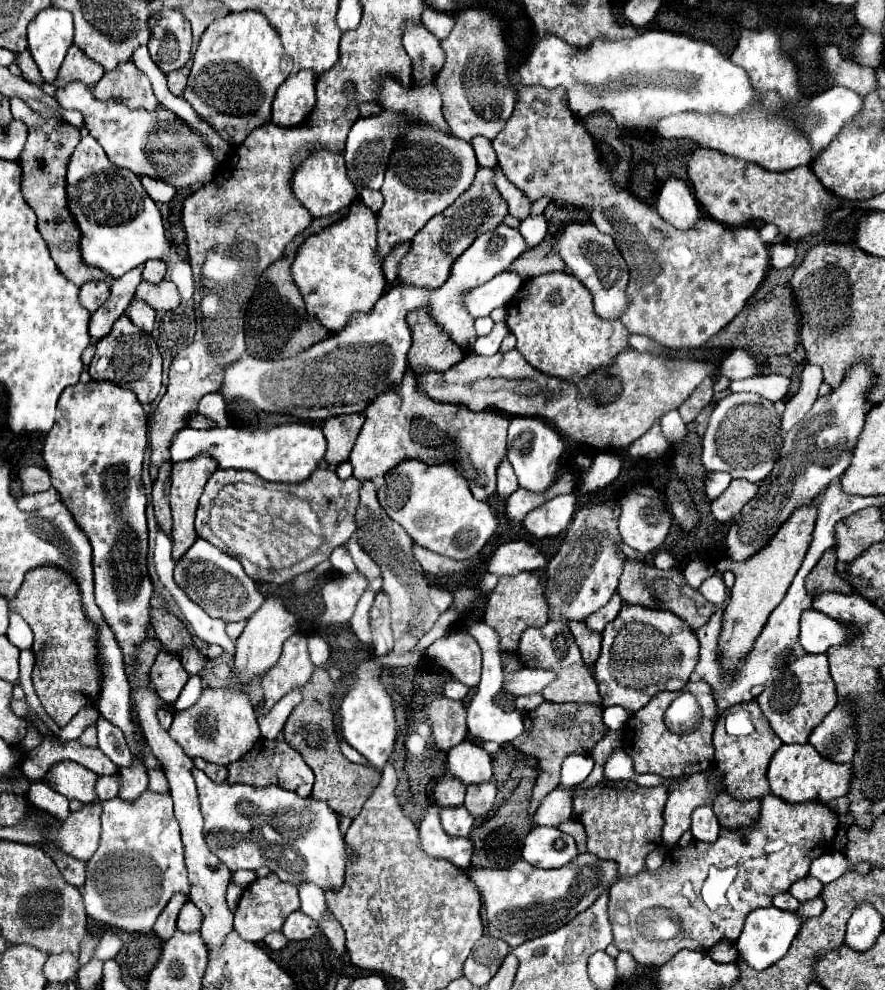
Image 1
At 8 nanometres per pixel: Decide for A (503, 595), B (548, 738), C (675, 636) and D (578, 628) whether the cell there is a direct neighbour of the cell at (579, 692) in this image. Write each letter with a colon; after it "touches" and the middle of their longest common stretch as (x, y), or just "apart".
A: touches (528, 628)
B: touches (571, 702)
C: touches (597, 686)
D: touches (578, 647)

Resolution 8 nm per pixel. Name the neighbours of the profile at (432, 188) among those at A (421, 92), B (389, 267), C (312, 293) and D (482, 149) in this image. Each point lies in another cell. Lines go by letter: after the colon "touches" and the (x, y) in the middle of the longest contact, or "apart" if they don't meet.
A: touches (394, 147)
B: touches (394, 247)
C: touches (376, 237)
D: touches (474, 154)

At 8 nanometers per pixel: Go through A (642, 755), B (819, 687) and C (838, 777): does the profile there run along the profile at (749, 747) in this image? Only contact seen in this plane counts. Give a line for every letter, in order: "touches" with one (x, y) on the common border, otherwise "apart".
A: touches (712, 741)
B: touches (775, 732)
C: touches (767, 769)

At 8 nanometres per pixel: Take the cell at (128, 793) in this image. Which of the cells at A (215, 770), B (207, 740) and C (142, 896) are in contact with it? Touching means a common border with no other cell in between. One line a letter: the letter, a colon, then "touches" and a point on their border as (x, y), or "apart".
A: apart
B: apart
C: touches (132, 800)

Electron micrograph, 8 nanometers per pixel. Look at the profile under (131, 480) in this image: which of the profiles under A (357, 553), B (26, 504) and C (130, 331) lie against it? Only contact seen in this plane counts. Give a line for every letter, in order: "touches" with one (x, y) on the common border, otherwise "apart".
A: apart
B: touches (56, 491)
C: touches (128, 389)

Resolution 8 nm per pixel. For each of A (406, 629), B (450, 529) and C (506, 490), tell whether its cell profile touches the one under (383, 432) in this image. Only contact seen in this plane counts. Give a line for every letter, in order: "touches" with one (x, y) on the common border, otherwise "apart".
A: touches (368, 478)
B: touches (434, 464)
C: touches (496, 474)

